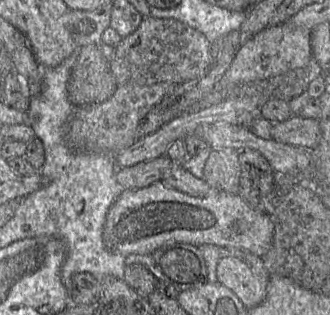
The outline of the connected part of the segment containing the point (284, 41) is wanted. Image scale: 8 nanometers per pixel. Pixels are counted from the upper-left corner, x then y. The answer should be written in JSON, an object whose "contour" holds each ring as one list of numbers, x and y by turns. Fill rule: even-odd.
{"contour":[[291,21,260,31,242,45,215,88,222,91,225,98,226,92,237,84,275,77,310,65,313,61,311,33,311,29,297,26]]}

